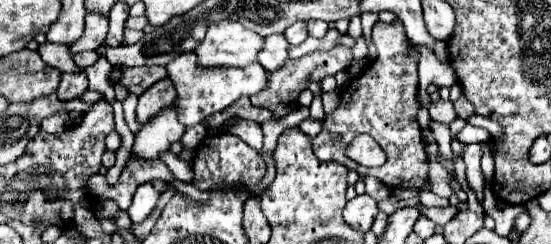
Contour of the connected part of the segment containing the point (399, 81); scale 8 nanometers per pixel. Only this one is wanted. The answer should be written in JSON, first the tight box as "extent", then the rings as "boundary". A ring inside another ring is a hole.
{"extent":[312,20,428,188],"boundary":[[[400,20],[394,24],[376,22],[372,34],[378,58],[348,84],[346,94],[340,96],[340,106],[326,116],[322,132],[314,138],[312,148],[318,160],[336,160],[348,170],[356,170],[358,176],[374,176],[390,188],[422,188],[428,180],[428,156],[422,142],[422,130],[416,122],[418,54],[414,50],[410,54],[406,52],[408,38]],[[358,134],[370,134],[380,144],[386,152],[384,166],[364,168],[344,154],[344,144]]]}

